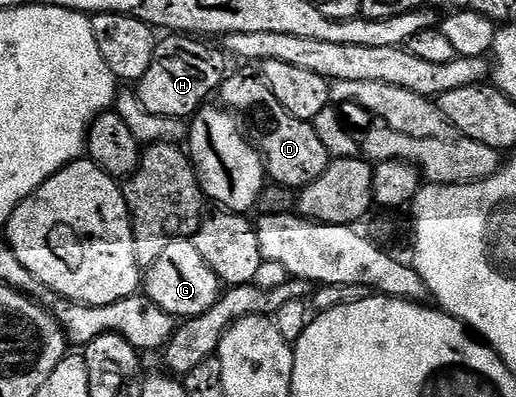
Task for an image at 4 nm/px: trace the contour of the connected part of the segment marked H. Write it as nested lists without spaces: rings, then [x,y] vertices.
[[[172,33],[161,38],[156,45],[154,61],[150,69],[135,84],[134,92],[141,105],[150,114],[161,118],[187,120],[219,92],[221,83],[229,74],[229,60],[219,46],[211,47],[211,42],[200,37],[189,37],[183,33]]]

